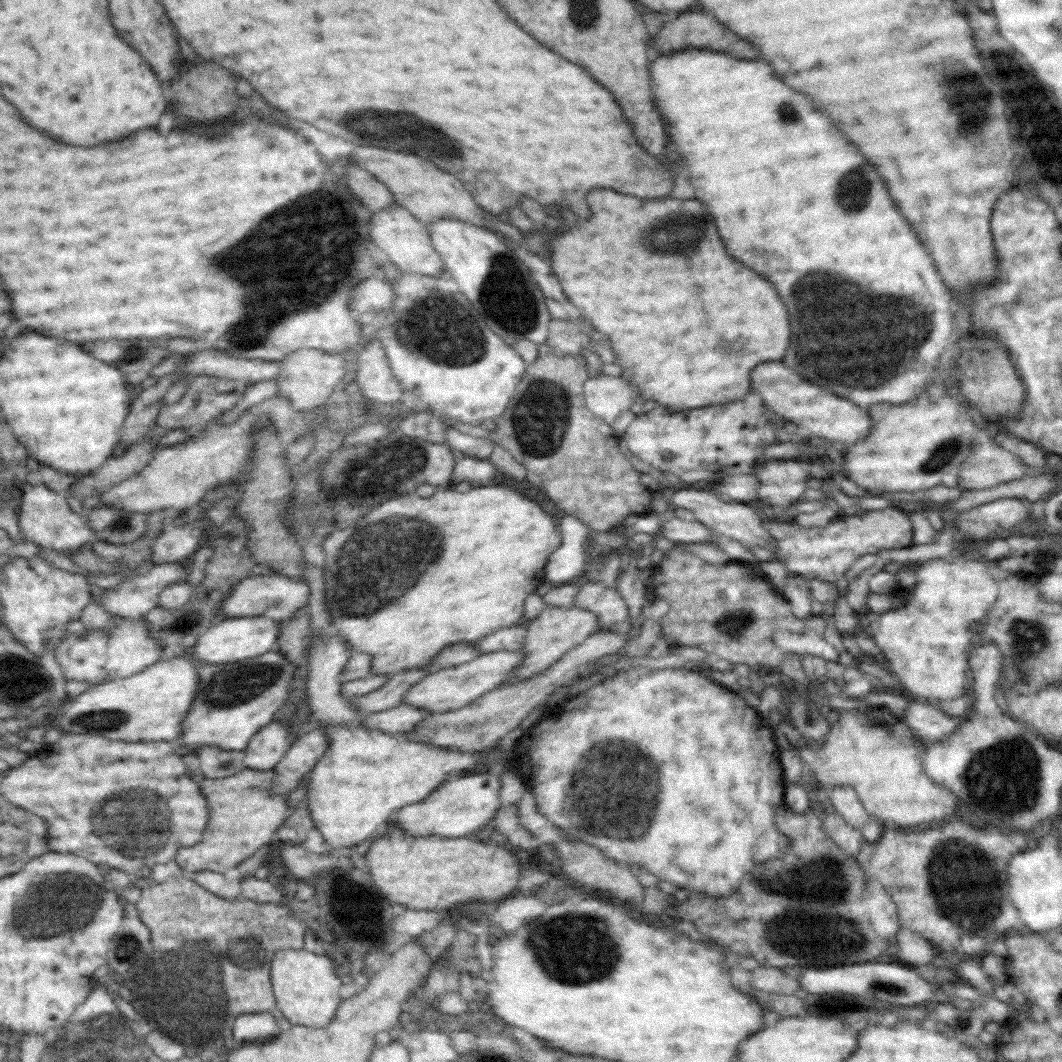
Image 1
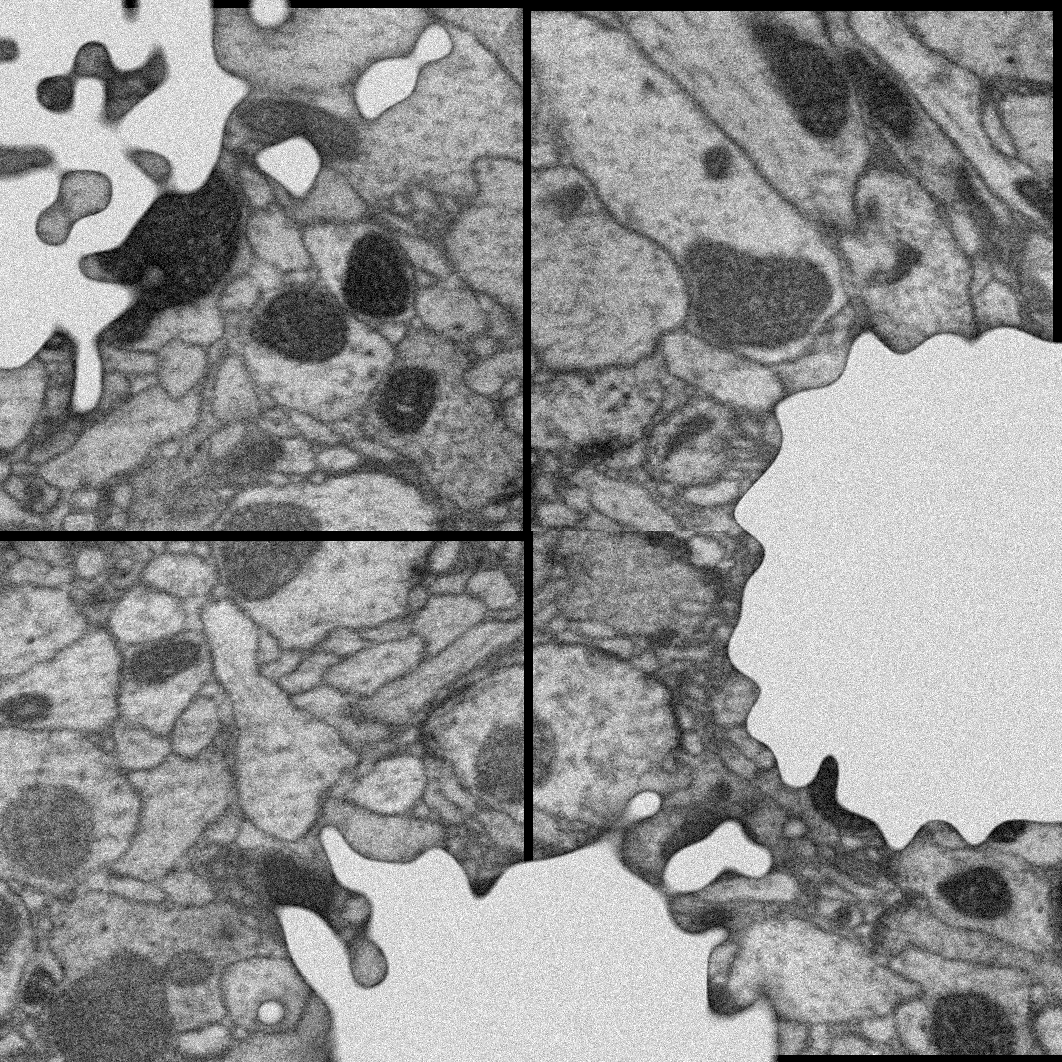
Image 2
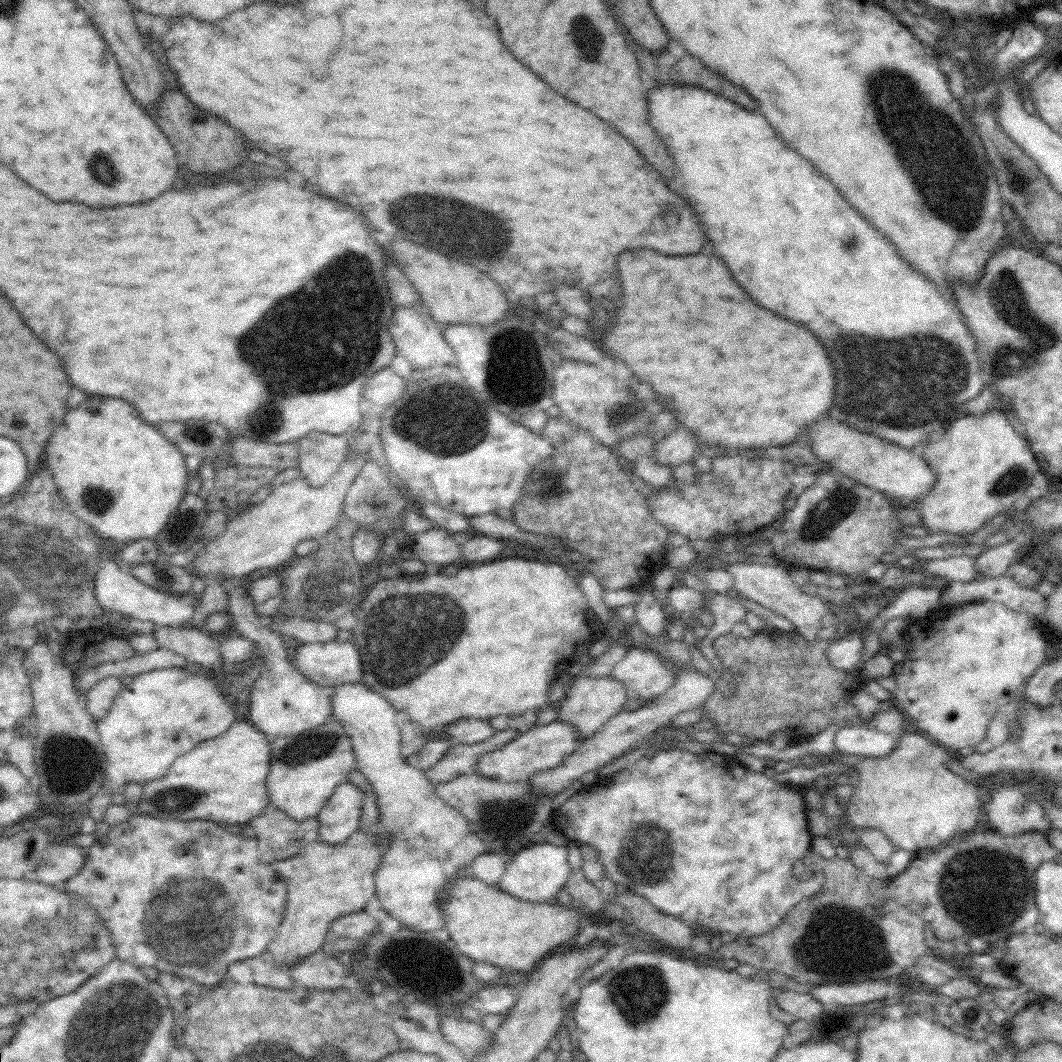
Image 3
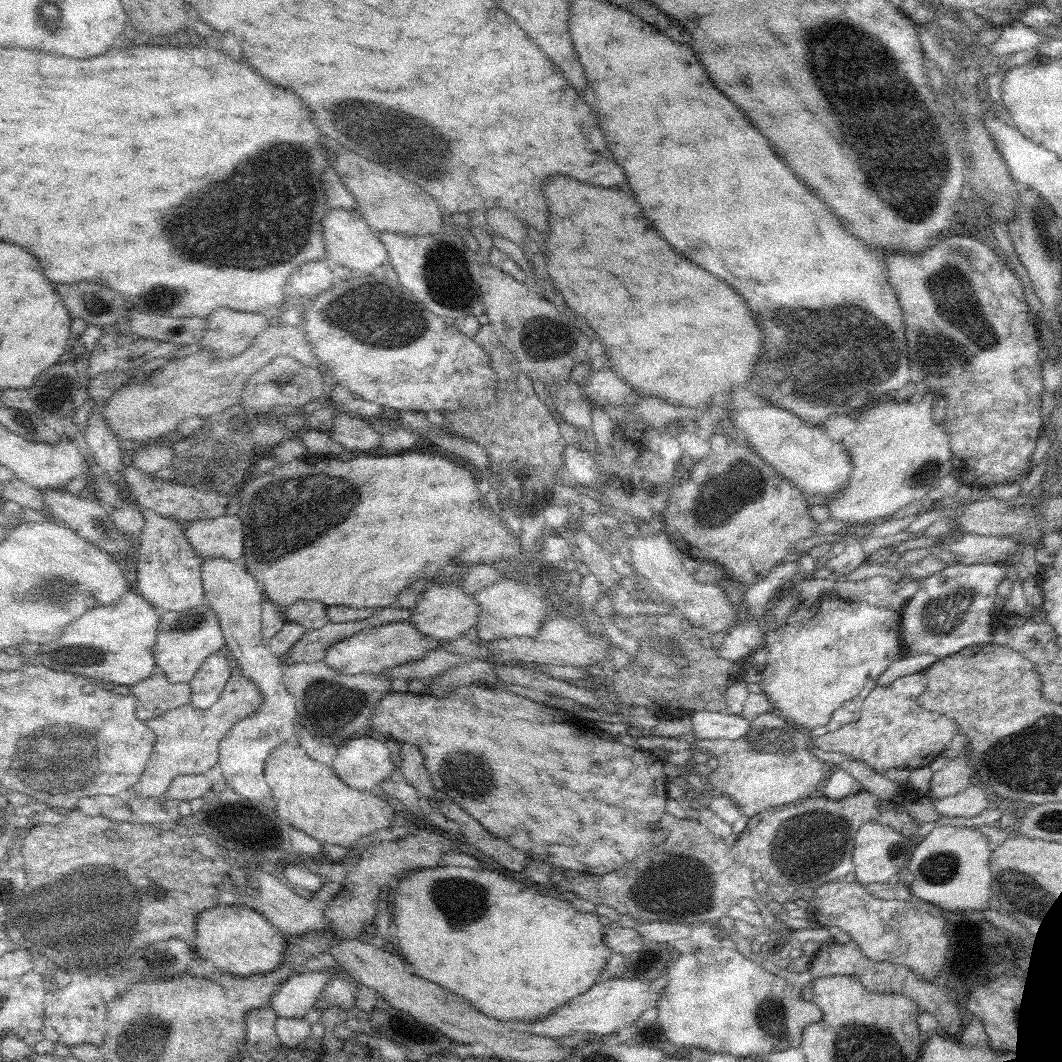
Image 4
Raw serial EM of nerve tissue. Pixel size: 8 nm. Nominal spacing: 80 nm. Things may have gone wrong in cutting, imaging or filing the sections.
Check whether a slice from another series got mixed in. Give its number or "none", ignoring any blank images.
none

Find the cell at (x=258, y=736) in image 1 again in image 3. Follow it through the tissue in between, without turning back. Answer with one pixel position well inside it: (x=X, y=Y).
(x=341, y=818)

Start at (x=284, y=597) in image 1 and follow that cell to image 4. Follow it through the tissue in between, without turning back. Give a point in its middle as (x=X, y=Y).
(x=218, y=538)

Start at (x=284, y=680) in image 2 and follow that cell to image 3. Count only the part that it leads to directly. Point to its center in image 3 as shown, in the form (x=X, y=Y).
(x=462, y=760)

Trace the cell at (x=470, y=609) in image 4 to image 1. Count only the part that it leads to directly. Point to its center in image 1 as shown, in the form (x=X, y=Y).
(x=554, y=633)

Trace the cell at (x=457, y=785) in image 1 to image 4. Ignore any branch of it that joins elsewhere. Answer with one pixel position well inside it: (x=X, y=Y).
(x=360, y=766)

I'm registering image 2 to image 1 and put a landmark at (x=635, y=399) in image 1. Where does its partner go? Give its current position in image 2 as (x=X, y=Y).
(x=516, y=371)

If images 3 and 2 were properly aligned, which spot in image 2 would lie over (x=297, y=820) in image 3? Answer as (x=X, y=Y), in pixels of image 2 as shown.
(x=159, y=729)

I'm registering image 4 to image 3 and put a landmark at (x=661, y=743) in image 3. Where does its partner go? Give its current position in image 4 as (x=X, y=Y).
(x=498, y=678)

